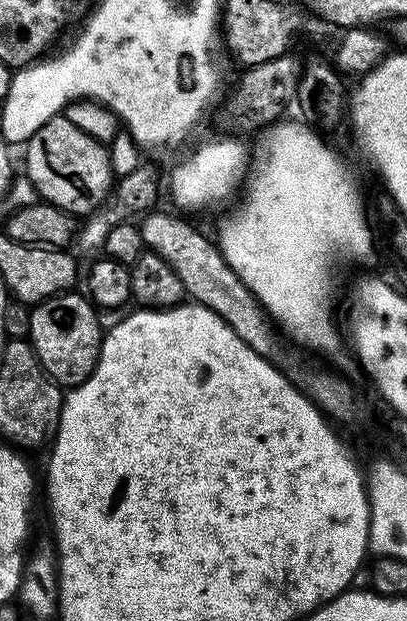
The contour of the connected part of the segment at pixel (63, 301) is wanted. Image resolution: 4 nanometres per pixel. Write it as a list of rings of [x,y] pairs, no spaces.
[[[62,293],[54,295],[52,299],[45,299],[30,310],[31,325],[29,326],[28,342],[33,345],[33,352],[37,354],[38,361],[45,372],[65,389],[78,387],[94,369],[97,368],[97,358],[101,355],[101,341],[103,326],[97,320],[98,308],[84,294]]]

